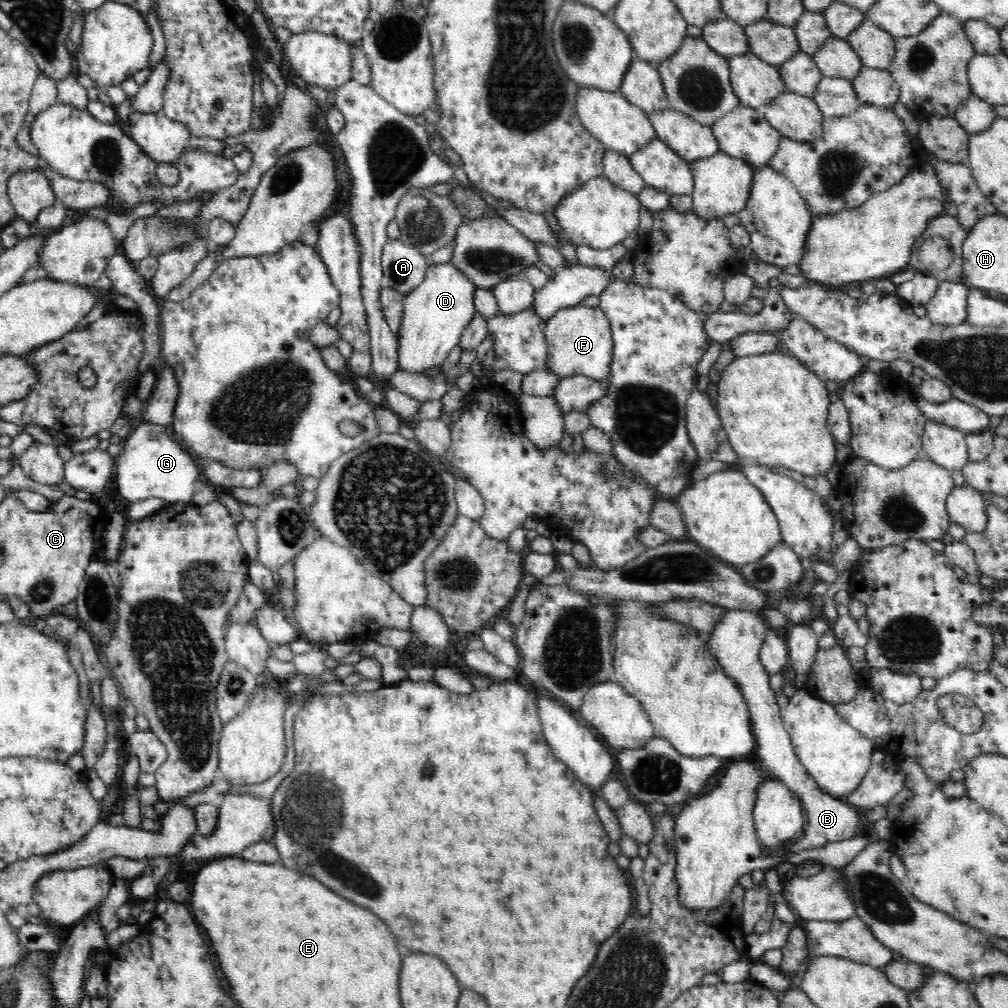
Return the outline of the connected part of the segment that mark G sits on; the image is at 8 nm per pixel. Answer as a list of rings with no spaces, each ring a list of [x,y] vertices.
[[[136,419],[133,430],[126,437],[122,452],[115,458],[115,463],[114,480],[117,490],[130,504],[146,498],[162,498],[165,502],[174,504],[194,501],[195,486],[199,479],[199,461],[172,439],[169,427]]]

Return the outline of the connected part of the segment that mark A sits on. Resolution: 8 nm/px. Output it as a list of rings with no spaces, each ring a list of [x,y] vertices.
[[[394,240],[383,249],[381,287],[393,288],[405,296],[424,281],[429,266],[429,259],[416,248]]]

